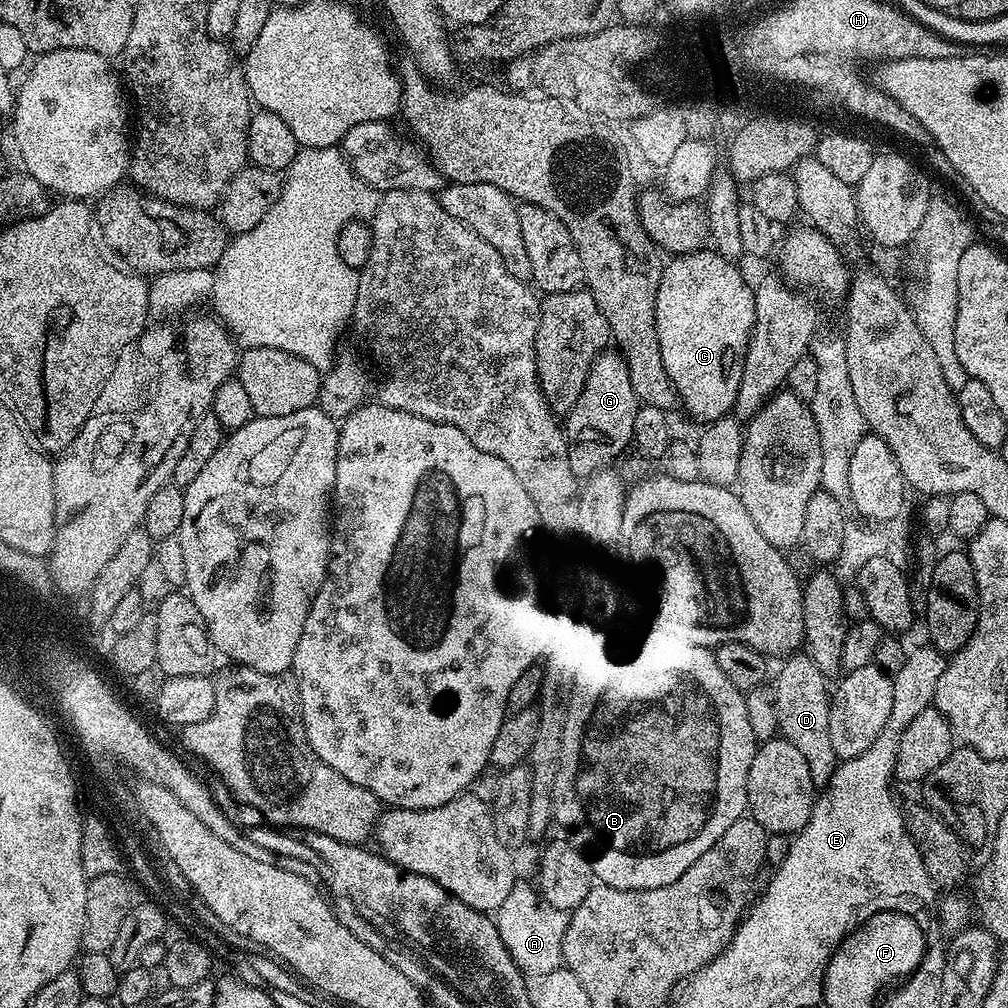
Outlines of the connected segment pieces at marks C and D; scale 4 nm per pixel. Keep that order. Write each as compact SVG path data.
M715 250L685 252L673 255L669 260L672 261L664 264L656 299L656 330L662 366L666 366L666 374L676 388L677 397L686 404L693 421L722 419L736 407L742 366L754 326L754 288L744 281L733 261Z
M792 654L783 661L784 664L774 676L776 689L776 701L778 702L778 722L780 723L779 735L790 742L790 746L796 749L806 758L810 766L810 778L814 778L817 789L823 790L828 787L830 778L835 774L838 767L838 758L834 754L834 745L830 742L830 684L826 681L826 674L806 654Z

